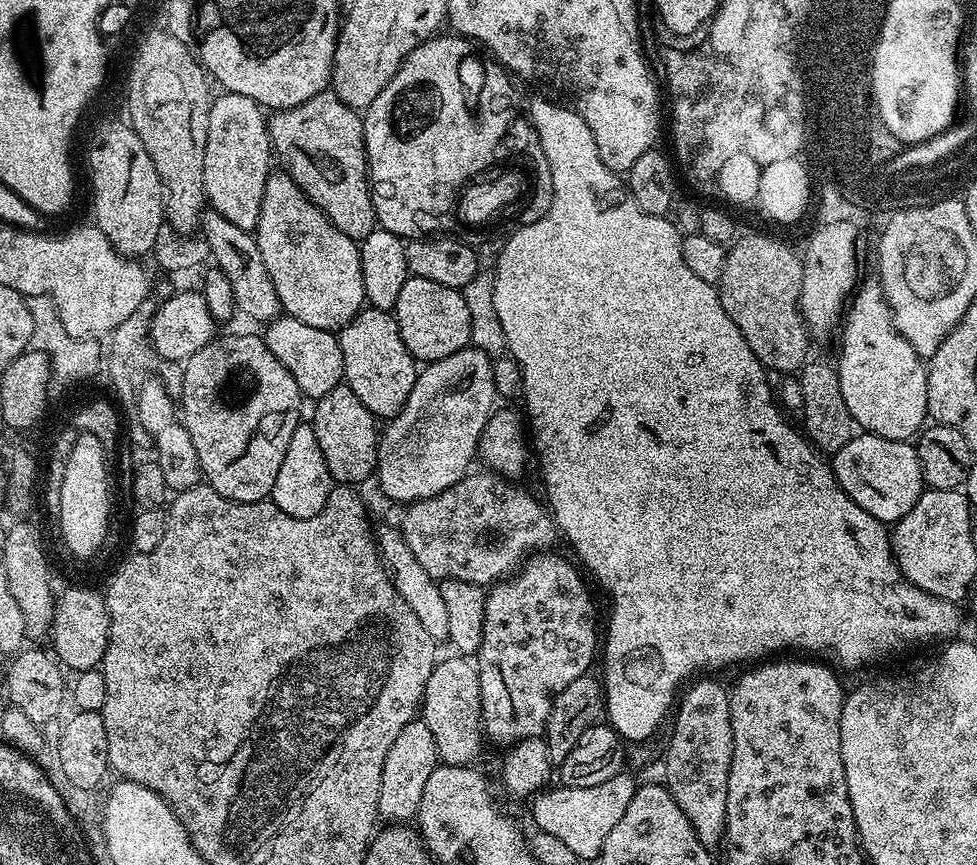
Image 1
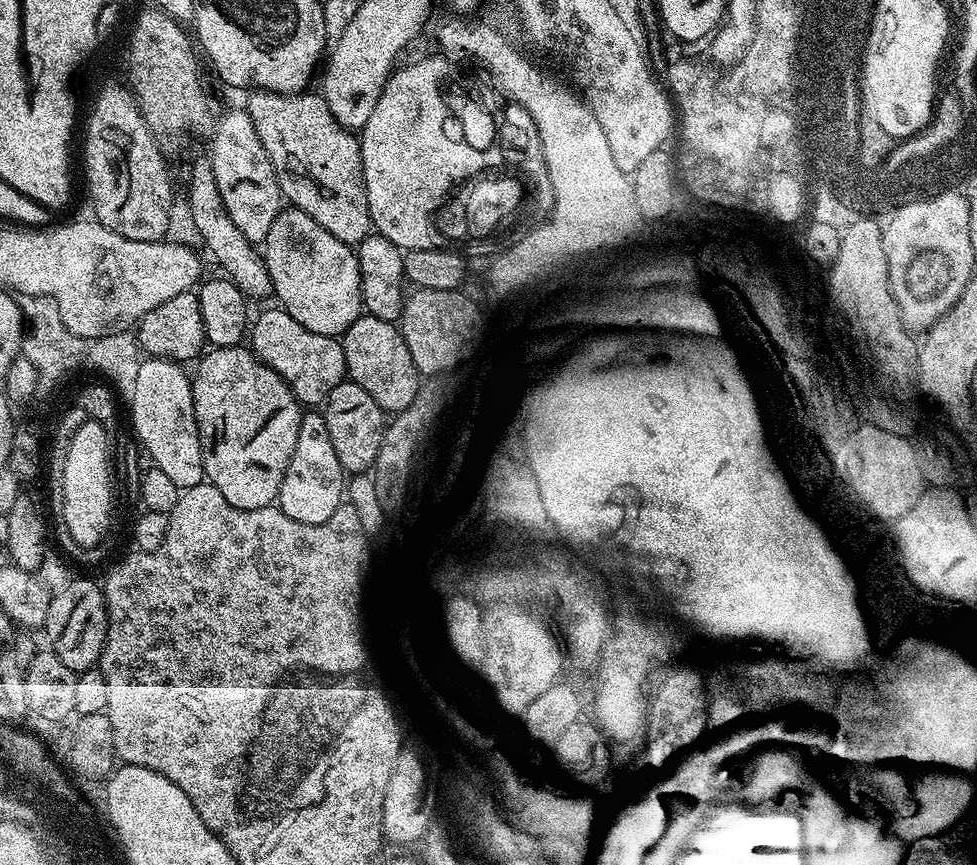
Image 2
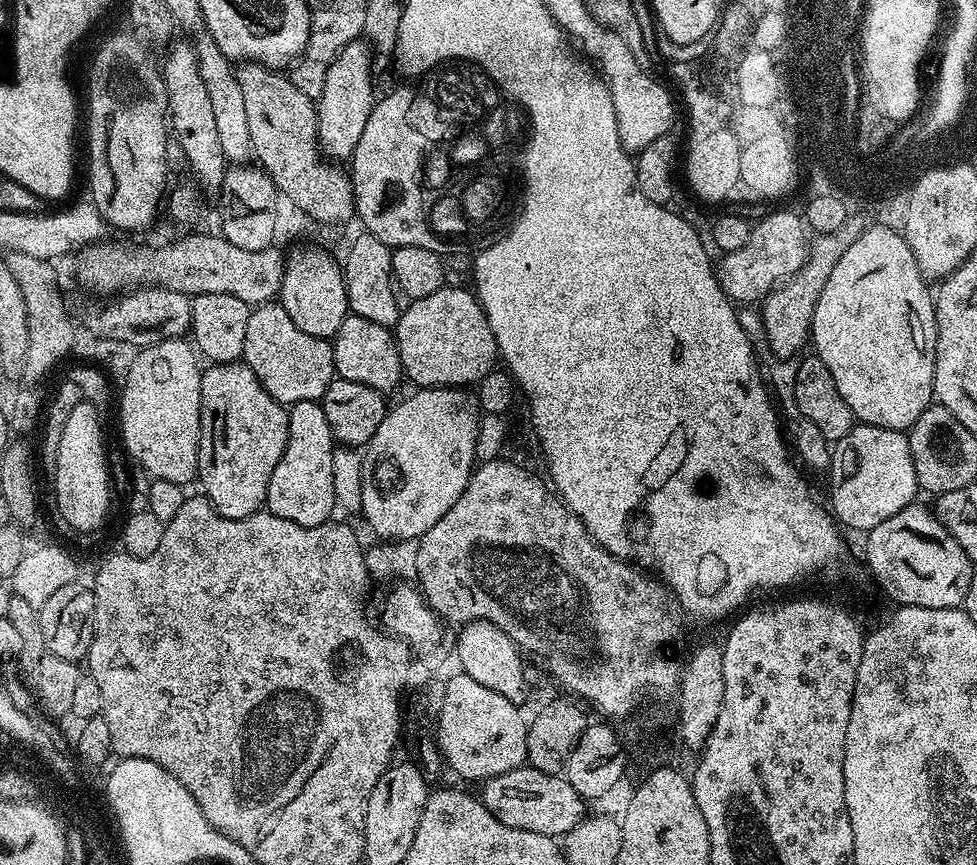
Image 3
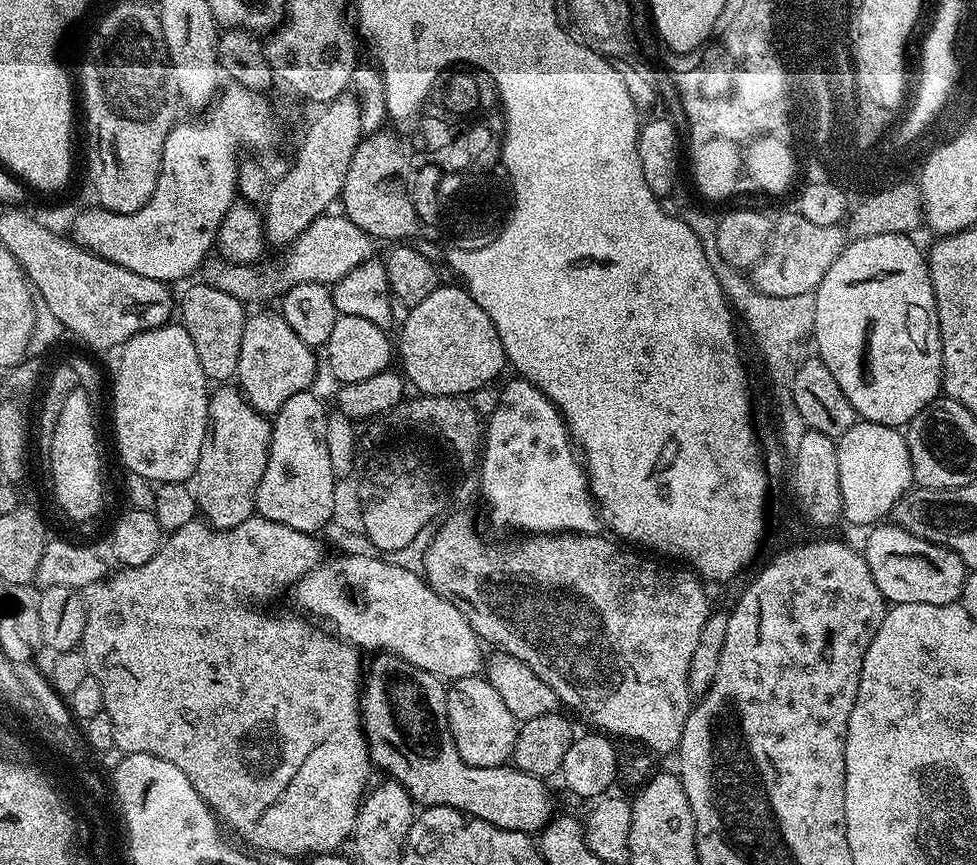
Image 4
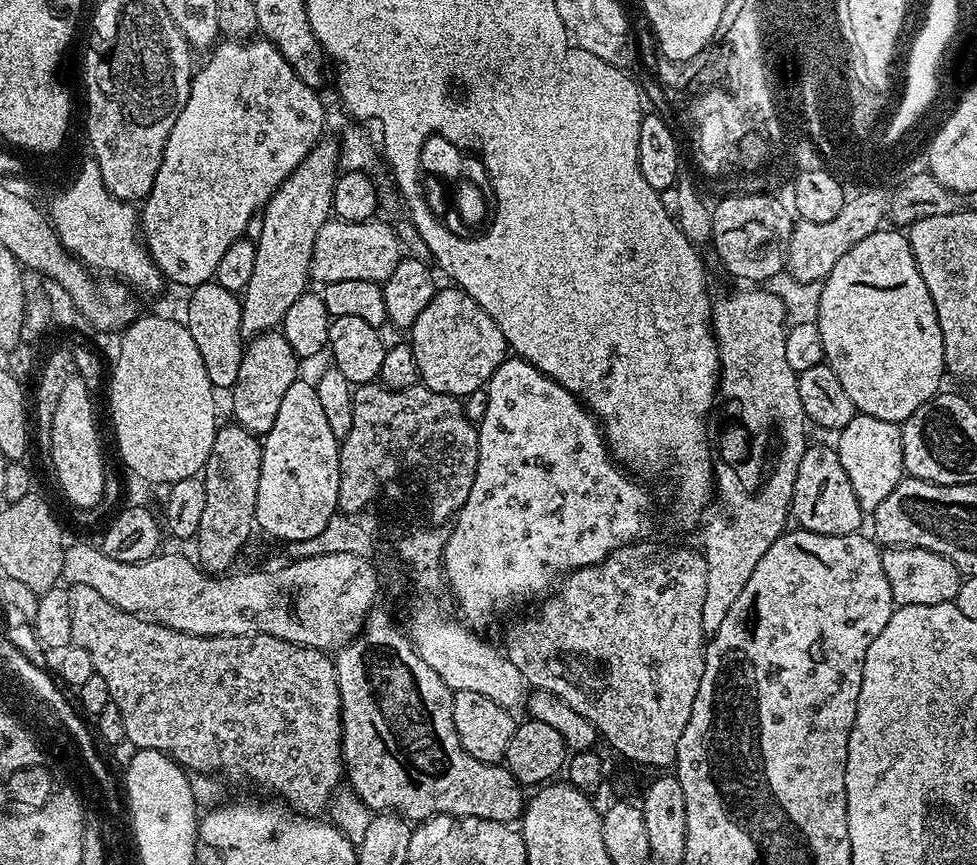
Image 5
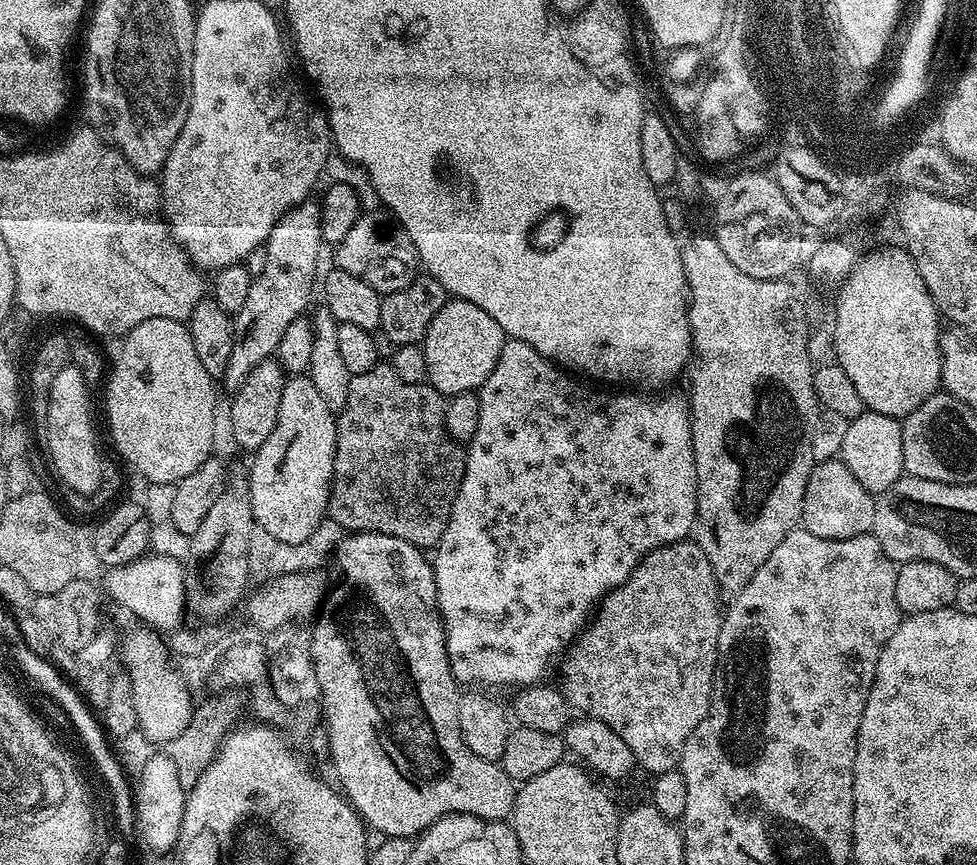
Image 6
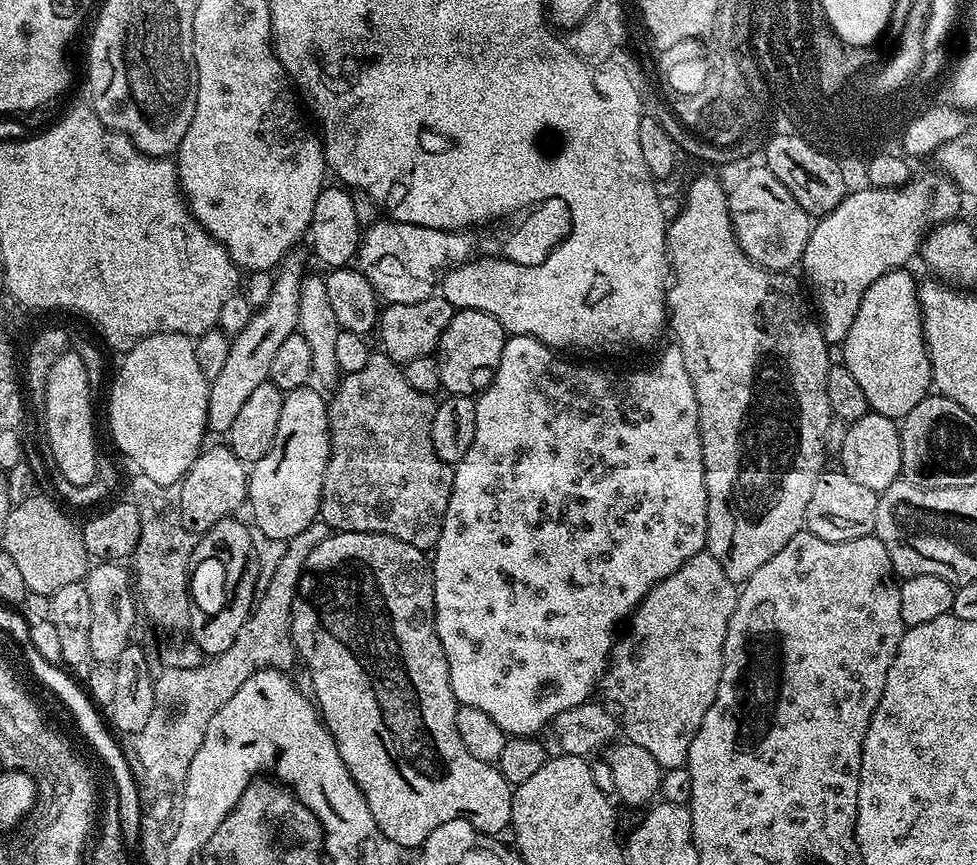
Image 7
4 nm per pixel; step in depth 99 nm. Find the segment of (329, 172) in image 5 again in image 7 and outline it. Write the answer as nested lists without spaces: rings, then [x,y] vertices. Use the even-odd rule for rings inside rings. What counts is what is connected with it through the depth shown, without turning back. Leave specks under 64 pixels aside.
[[[288,258],[279,265],[276,281],[268,292],[264,309],[253,311],[250,322],[237,336],[231,337],[230,355],[226,358],[222,374],[208,386],[208,431],[226,434],[234,426],[234,418],[242,411],[242,405],[250,399],[250,393],[263,384],[269,383],[270,362],[274,353],[282,347],[285,338],[298,329],[298,294],[300,284],[306,275],[300,260]]]

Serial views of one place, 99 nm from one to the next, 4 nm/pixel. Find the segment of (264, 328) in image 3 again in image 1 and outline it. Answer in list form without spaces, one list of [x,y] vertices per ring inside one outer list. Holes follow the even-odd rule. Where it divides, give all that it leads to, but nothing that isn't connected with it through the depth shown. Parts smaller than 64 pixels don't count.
[[[281,314],[267,325],[262,332],[266,346],[294,374],[294,382],[298,382],[301,393],[305,397],[319,398],[330,394],[344,379],[344,363],[342,362],[342,346],[339,335],[335,331],[327,332],[318,326],[306,326],[306,322],[298,322],[298,318]]]

